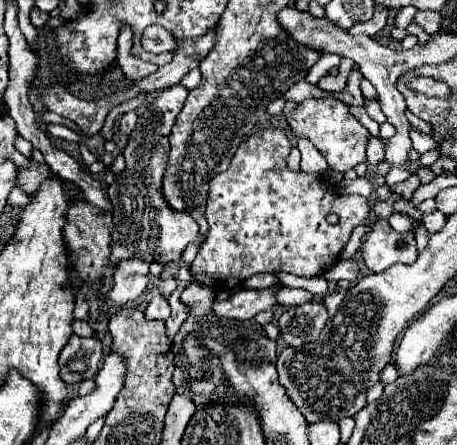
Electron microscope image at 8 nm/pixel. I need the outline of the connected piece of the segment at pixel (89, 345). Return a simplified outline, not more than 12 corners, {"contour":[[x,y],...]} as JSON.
{"contour":[[73,334],[59,354],[61,380],[99,370],[101,342]]}

